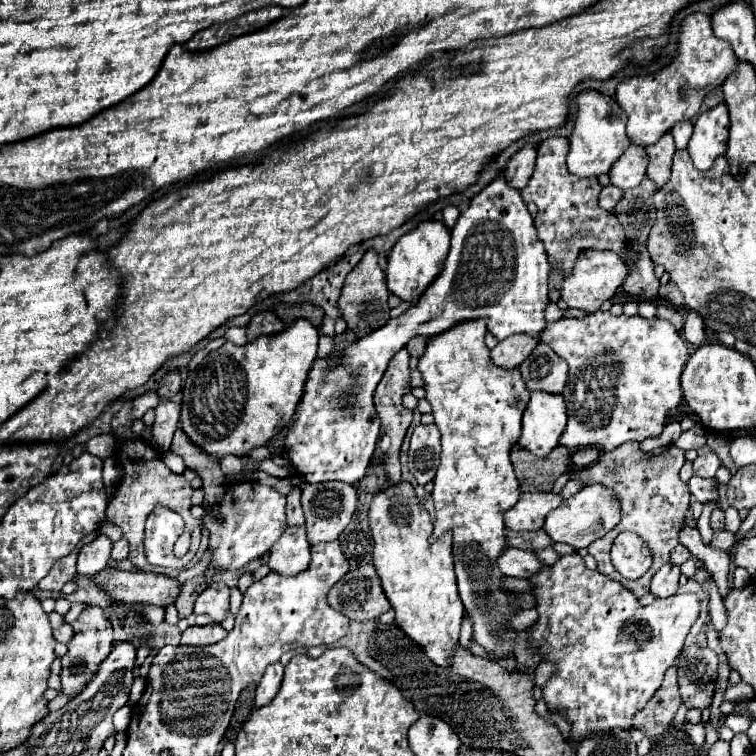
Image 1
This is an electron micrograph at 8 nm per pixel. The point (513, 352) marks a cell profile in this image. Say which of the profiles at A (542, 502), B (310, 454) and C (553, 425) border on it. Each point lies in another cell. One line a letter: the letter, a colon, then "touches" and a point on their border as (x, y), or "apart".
A: apart
B: touches (520, 332)
C: apart

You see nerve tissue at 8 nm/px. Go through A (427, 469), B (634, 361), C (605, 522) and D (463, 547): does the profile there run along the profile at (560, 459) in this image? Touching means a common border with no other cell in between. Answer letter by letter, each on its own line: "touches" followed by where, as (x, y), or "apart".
A: apart
B: touches (566, 446)
C: apart
D: touches (514, 469)

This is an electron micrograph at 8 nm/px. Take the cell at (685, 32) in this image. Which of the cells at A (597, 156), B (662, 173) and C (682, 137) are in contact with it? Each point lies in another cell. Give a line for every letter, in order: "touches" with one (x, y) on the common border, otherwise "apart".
A: touches (626, 116)
B: touches (658, 140)
C: touches (677, 122)

